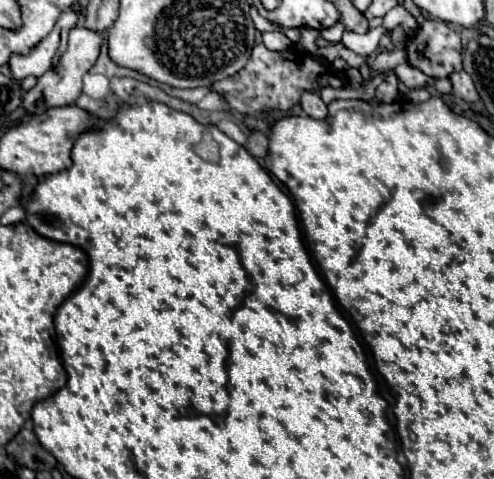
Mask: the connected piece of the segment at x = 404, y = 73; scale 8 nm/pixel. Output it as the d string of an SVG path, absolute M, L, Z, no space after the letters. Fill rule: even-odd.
M400 64L400 66L394 68L394 72L396 72L396 76L400 78L400 82L402 82L404 86L408 86L410 90L434 86L434 78L432 78L432 76L426 76L424 72L412 68L410 64Z

